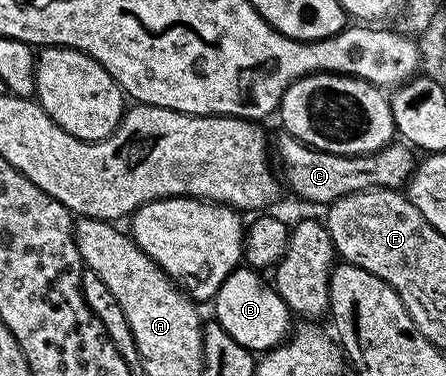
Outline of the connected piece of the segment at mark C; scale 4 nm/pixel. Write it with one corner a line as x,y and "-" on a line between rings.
281,134
281,137
275,140
275,156
276,159
277,156
281,159
280,171
288,191
290,188
307,203
322,206
334,204
341,196
362,192
368,188
404,189
415,167
414,149
404,142
394,142
378,152
369,152
366,156
340,156
313,148
294,136

